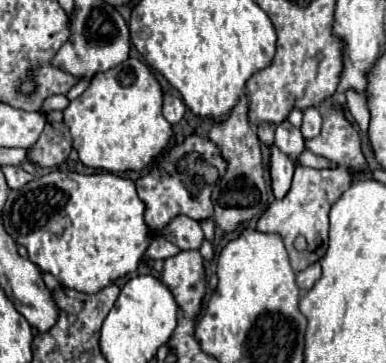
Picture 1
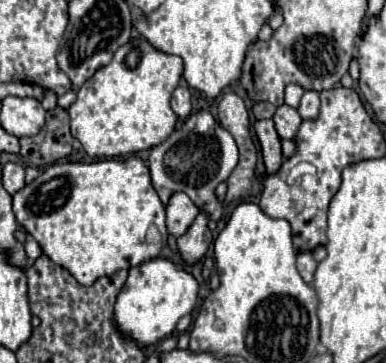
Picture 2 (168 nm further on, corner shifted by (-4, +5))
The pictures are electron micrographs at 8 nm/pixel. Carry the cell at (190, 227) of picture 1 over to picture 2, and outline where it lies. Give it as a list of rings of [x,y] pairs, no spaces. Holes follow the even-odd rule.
[[[175,192],[169,198],[167,204],[167,228],[169,234],[181,236],[187,232],[187,228],[193,224],[195,216],[199,214],[199,208],[191,202],[191,198],[185,192]]]

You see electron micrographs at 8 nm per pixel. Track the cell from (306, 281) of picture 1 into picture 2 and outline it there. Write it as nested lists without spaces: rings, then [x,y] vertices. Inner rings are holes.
[[[299,252],[297,254],[297,270],[299,270],[301,278],[307,284],[313,284],[313,276],[315,276],[315,270],[317,270],[317,262],[313,260],[311,252]]]

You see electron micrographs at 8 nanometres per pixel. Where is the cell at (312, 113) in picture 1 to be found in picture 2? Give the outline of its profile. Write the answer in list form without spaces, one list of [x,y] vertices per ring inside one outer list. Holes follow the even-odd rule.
[[[307,90],[301,98],[297,112],[301,114],[301,118],[317,118],[317,114],[319,114],[319,92]]]

